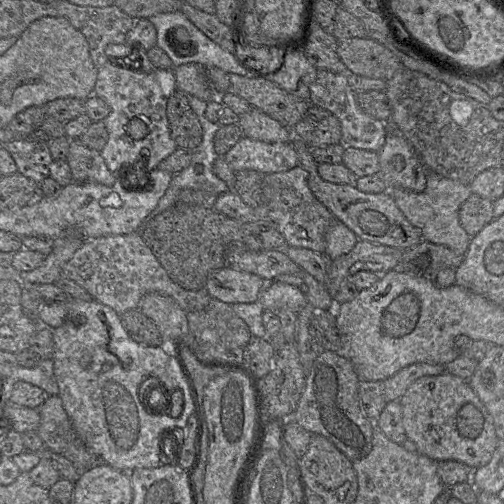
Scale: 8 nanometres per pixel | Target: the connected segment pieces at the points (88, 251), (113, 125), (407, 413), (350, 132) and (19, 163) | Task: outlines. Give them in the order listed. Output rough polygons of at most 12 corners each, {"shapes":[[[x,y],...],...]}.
{"shapes":[[[138,232],[85,239],[62,269],[119,315],[147,293],[204,309]],[[108,60],[94,94],[110,107],[101,150],[127,184],[178,147],[167,100],[173,69]],[[416,379],[399,399],[407,439],[432,460],[486,465],[492,416],[468,380]],[[317,69],[308,102],[338,118],[345,146],[376,152],[386,124],[346,74]],[[14,140],[3,147],[17,172],[37,184],[54,159],[47,142]]]}

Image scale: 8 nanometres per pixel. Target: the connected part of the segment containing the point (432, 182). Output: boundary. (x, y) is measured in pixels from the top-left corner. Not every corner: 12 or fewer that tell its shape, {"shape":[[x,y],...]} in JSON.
{"shape":[[428,171],[422,192],[390,189],[423,240],[465,255],[469,185]]}

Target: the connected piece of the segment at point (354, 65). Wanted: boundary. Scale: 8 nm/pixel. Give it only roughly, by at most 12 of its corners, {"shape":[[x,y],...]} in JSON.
{"shape":[[369,37],[338,40],[349,72],[390,79],[402,67]]}

